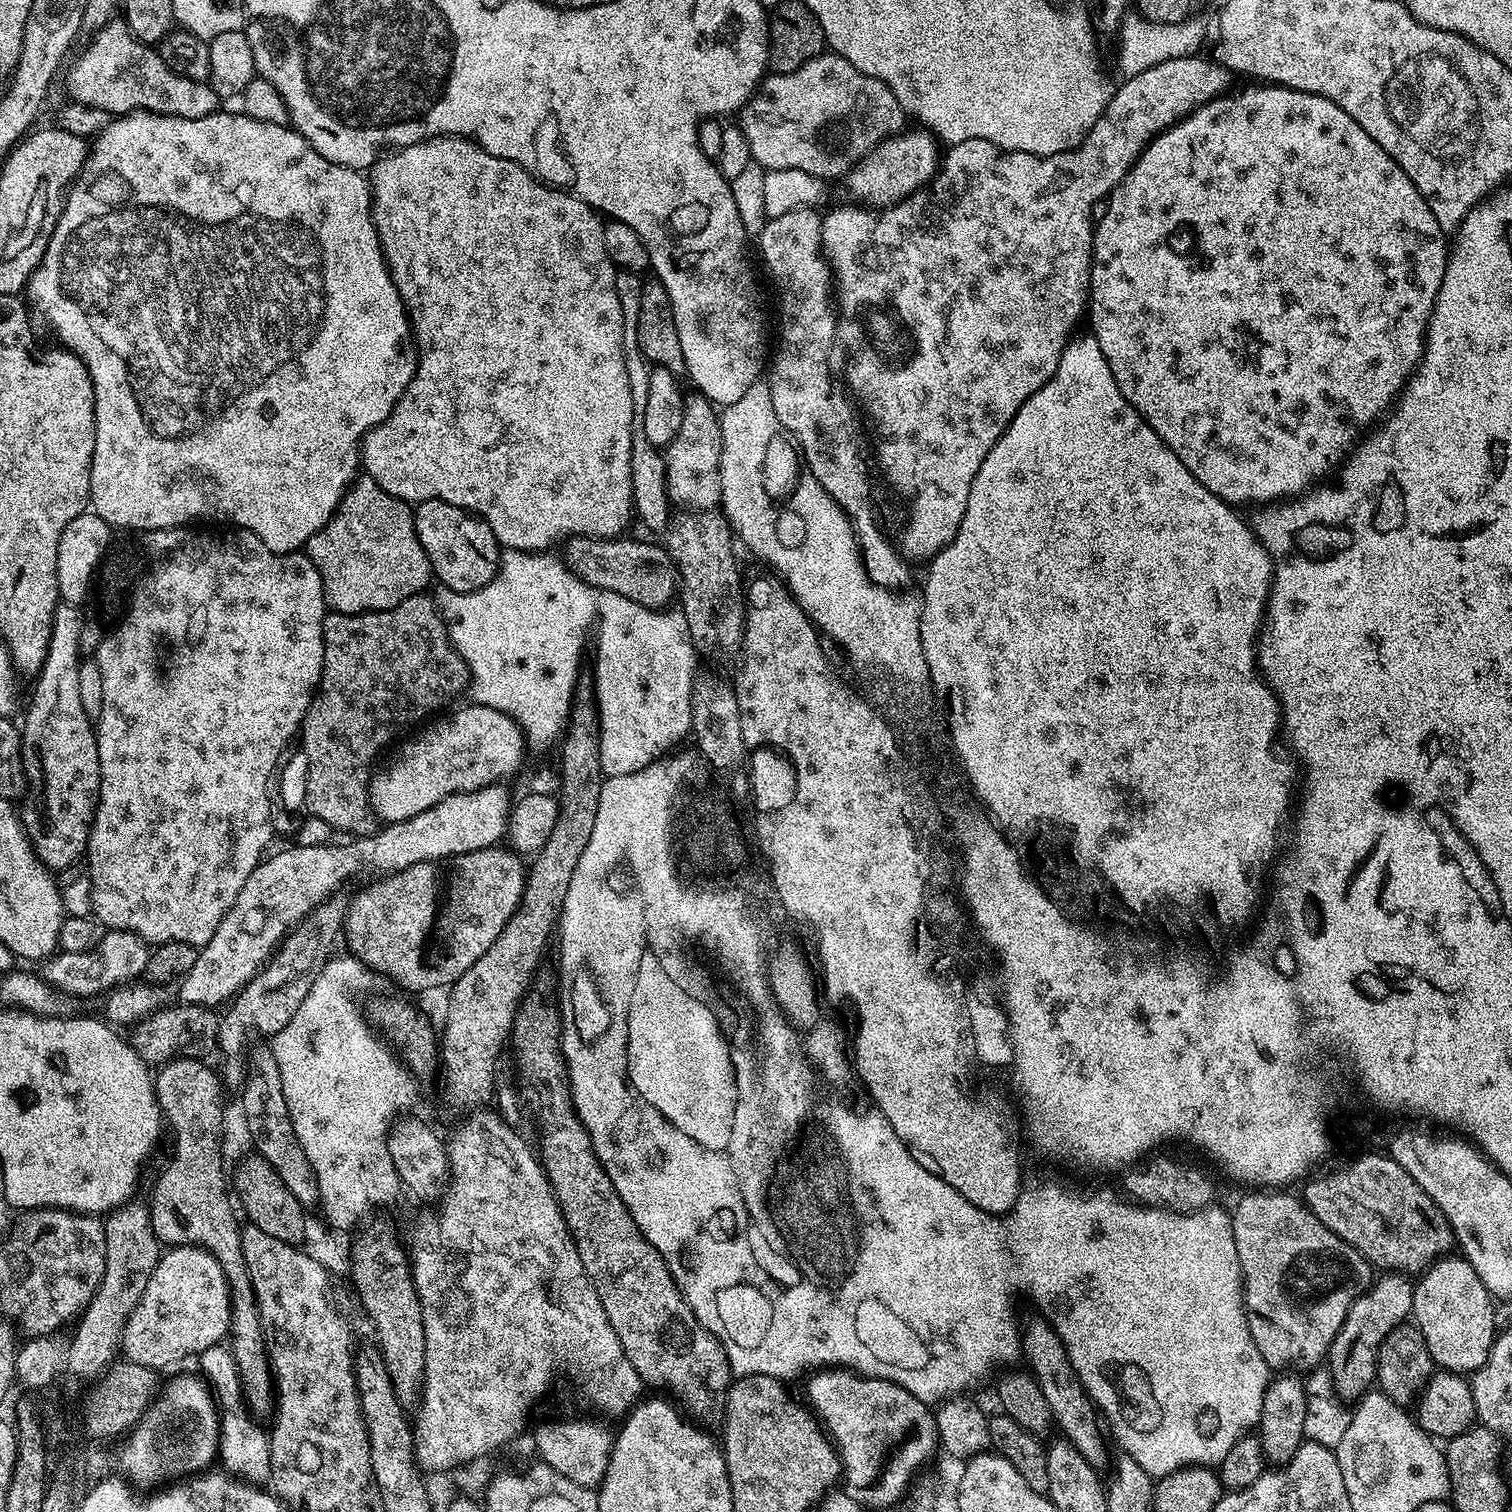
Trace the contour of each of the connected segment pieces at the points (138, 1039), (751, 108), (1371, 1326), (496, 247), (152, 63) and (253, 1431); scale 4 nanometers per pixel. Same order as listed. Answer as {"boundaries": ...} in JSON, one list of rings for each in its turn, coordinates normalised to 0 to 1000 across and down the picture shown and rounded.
{"boundaries":[[[[116,664],[115,667],[109,665],[101,671],[96,672],[87,681],[87,692],[99,705],[107,704],[111,701],[116,701],[118,698],[135,700],[140,693],[144,692],[146,673],[141,667],[135,667],[133,664]]],[[[550,33],[536,38],[528,46],[509,50],[488,75],[488,83],[495,94],[499,108],[506,112],[533,112],[533,115],[538,115],[546,120],[560,117],[584,93],[597,88],[598,79],[599,75],[586,54],[570,49],[567,44],[562,44],[560,38]]],[[[921,840],[911,843],[907,852],[893,864],[882,888],[878,891],[877,897],[877,903],[884,917],[884,921],[890,927],[894,927],[901,924],[910,915],[913,891],[923,878],[933,871],[935,851],[935,847],[931,843]]],[[[284,90],[270,98],[260,100],[259,103],[257,106],[249,106],[245,112],[246,146],[250,152],[257,181],[261,189],[263,189],[263,194],[270,205],[276,237],[272,252],[259,273],[241,288],[240,312],[247,316],[255,327],[261,327],[265,331],[292,331],[309,336],[323,346],[331,361],[341,365],[360,366],[370,357],[373,358],[379,354],[390,354],[395,357],[412,355],[415,346],[419,344],[418,274],[420,272],[421,274],[422,268],[417,263],[413,239],[411,203],[407,194],[409,177],[401,169],[399,162],[397,144],[383,130],[355,119],[345,110],[321,101],[310,91]]],[[[75,12],[70,17],[63,19],[61,27],[58,29],[58,32],[48,41],[45,45],[45,61],[48,67],[52,69],[59,69],[61,71],[65,73],[70,73],[72,75],[84,75],[86,74],[104,74],[108,77],[117,77],[118,78],[126,78],[126,79],[130,79],[131,78],[136,78],[140,77],[146,71],[147,67],[145,63],[143,63],[142,60],[140,59],[137,55],[132,53],[126,53],[123,52],[120,49],[118,49],[115,46],[112,46],[112,44],[110,44],[110,41],[106,38],[105,34],[100,29],[95,29],[93,26],[89,24],[89,22],[85,19],[85,17],[82,15],[81,13]]],[[[147,888],[142,889],[138,891],[131,897],[131,901],[135,906],[134,909],[140,918],[141,925],[144,928],[144,932],[146,935],[146,956],[144,963],[147,972],[151,976],[154,976],[158,978],[163,979],[164,981],[173,982],[177,981],[179,978],[180,973],[179,972],[179,962],[177,955],[177,948],[170,942],[171,942],[166,934],[164,933],[163,929],[161,927],[161,922],[159,919],[159,913],[157,908],[156,899],[153,897],[153,892]]]]}

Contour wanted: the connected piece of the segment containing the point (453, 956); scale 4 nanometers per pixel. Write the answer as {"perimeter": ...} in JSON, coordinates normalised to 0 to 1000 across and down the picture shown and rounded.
{"perimeter":[[[326,560],[325,561],[319,561],[319,562],[313,562],[311,565],[306,565],[300,566],[295,569],[282,569],[282,570],[276,570],[274,573],[271,573],[265,577],[260,577],[255,579],[249,585],[244,586],[241,590],[238,590],[233,595],[233,599],[229,599],[228,610],[226,612],[227,618],[230,619],[229,627],[237,635],[240,636],[246,641],[247,644],[257,646],[259,648],[263,648],[267,653],[271,653],[272,656],[283,656],[285,653],[296,654],[303,647],[306,647],[306,644],[308,644],[308,642],[311,642],[311,639],[313,639],[313,636],[316,636],[316,634],[319,634],[321,631],[321,628],[324,628],[324,626],[327,626],[327,623],[334,612],[337,610],[337,607],[343,602],[343,599],[345,597],[347,591],[347,584],[348,583],[348,571],[344,569],[338,560]]]}

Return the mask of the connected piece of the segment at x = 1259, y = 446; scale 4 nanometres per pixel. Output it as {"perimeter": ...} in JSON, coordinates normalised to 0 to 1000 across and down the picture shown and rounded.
{"perimeter":[[[838,54],[826,55],[826,58],[813,60],[809,63],[804,63],[802,66],[798,67],[795,71],[791,71],[783,79],[780,79],[774,85],[763,91],[759,98],[754,101],[753,104],[749,108],[749,111],[741,119],[741,122],[735,125],[727,141],[726,145],[724,148],[722,155],[722,187],[721,188],[721,212],[722,209],[722,222],[725,223],[726,229],[729,229],[729,234],[731,234],[731,239],[734,239],[734,245],[737,247],[737,253],[739,253],[739,258],[753,271],[753,274],[769,290],[769,292],[807,331],[810,331],[812,333],[821,335],[820,333],[831,333],[830,335],[839,335],[842,332],[849,332],[853,329],[859,329],[866,325],[881,309],[883,310],[895,298],[897,293],[897,288],[899,285],[907,284],[923,268],[925,261],[929,259],[929,255],[931,253],[932,249],[936,246],[939,241],[939,237],[942,235],[942,224],[944,221],[944,214],[947,212],[947,206],[951,197],[951,192],[954,189],[954,184],[956,181],[958,170],[959,169],[959,161],[956,159],[956,154],[951,149],[951,144],[946,139],[943,131],[933,120],[930,112],[888,73],[880,65],[874,65],[872,62],[866,61],[859,61],[855,58],[851,58],[845,56]]]}

